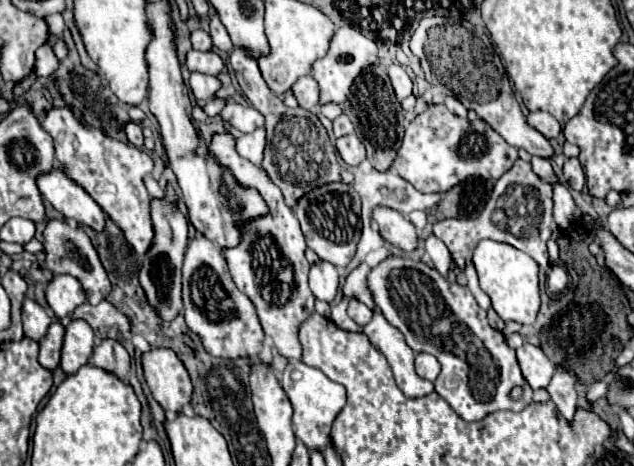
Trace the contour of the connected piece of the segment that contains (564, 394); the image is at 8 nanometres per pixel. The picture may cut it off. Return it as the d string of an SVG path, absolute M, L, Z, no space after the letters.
M557 367L551 383L547 385L547 391L549 391L553 403L557 405L557 409L561 411L561 415L567 421L573 419L575 405L577 405L575 385L577 385L577 379L573 379L573 375L569 375L569 371L565 371L563 367Z

